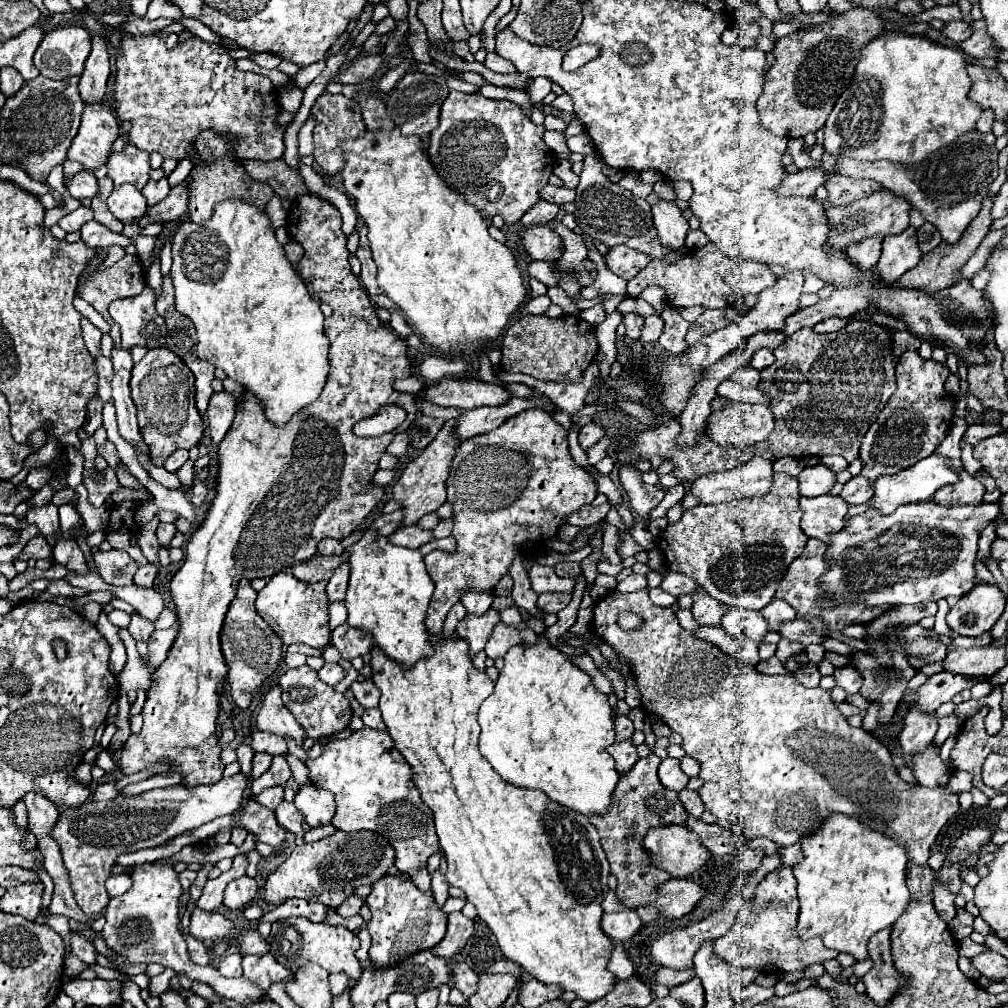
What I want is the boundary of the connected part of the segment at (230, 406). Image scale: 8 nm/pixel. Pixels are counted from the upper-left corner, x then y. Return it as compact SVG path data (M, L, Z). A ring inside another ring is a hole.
M220 391L220 393L212 393L210 397L210 405L208 405L208 429L210 429L210 437L214 443L220 443L226 435L226 431L232 425L236 413L236 399L234 395Z

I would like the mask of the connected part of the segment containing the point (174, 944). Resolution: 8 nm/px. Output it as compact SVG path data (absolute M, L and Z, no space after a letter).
M142 863L134 865L130 871L132 887L122 895L110 901L106 907L106 925L104 941L116 953L114 961L118 965L132 963L160 963L162 967L174 969L176 975L186 975L190 981L200 981L210 985L218 995L232 999L240 1005L254 1005L266 999L266 991L256 987L250 979L226 979L214 967L200 967L190 961L184 937L178 929L178 899L182 895L182 885L174 865L160 863Z

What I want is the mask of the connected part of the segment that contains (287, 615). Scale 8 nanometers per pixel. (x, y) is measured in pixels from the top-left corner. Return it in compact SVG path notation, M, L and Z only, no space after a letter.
M282 571L270 579L270 583L258 593L256 609L262 615L274 633L284 641L284 645L304 643L316 649L324 649L330 643L330 627L328 627L328 595L326 595L326 581L318 583L302 583L292 573Z

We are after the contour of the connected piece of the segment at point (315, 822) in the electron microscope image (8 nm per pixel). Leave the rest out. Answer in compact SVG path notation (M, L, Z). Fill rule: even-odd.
M306 785L296 793L296 807L302 811L304 821L310 827L328 825L334 817L334 797L326 793L326 789L318 789L316 785Z

